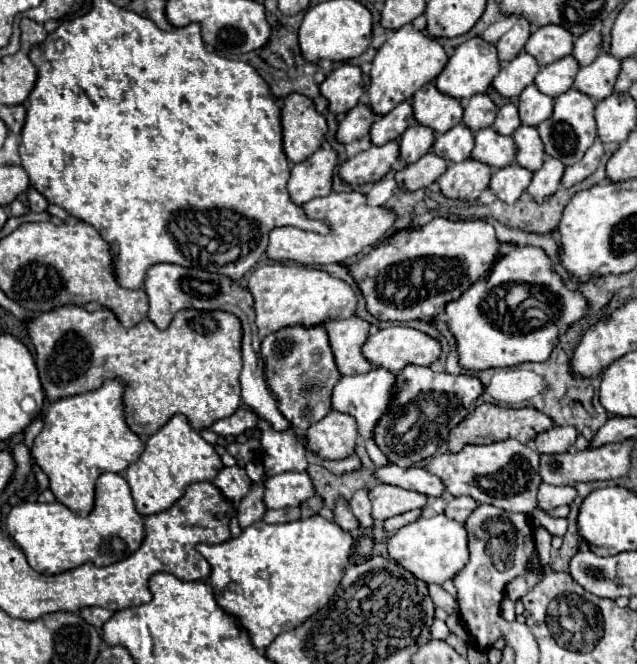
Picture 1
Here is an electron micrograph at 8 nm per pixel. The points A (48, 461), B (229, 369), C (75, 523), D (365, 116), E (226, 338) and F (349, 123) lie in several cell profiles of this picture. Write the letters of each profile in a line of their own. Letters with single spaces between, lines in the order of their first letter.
A
B E
C
D F

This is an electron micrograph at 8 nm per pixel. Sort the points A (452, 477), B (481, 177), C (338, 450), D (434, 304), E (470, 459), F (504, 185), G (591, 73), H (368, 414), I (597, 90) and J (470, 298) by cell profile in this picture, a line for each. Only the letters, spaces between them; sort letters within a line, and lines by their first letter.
A E
B
C
D
F
G I
H
J

